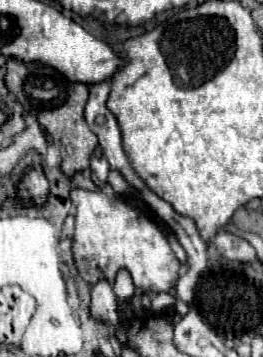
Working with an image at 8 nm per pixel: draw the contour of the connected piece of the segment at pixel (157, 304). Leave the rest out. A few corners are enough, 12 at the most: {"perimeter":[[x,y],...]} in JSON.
{"perimeter":[[158,293],[152,298],[151,309],[162,311],[174,305],[175,297]]}

